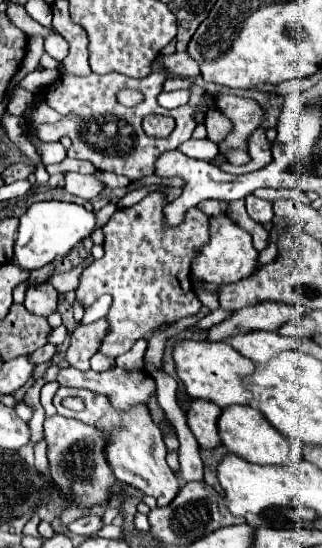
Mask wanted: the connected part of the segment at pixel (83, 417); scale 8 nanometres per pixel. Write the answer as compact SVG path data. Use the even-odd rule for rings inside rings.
M59 388L53 398L53 404L61 416L79 418L85 424L97 426L97 430L101 430L105 434L105 460L109 462L109 468L113 470L117 480L133 484L133 486L141 488L145 494L155 496L159 506L167 506L175 498L175 494L179 490L179 480L175 478L175 474L171 472L171 468L165 462L167 448L163 444L161 430L153 424L151 414L145 406L135 406L133 410L121 412L111 406L109 398L105 398L105 396L99 398L97 394L93 394L89 390L81 390L81 388ZM65 396L83 398L85 406L87 406L85 412L71 412L71 410L63 408L61 400Z

